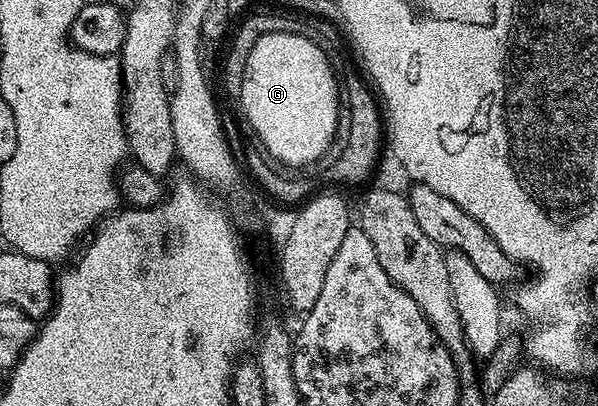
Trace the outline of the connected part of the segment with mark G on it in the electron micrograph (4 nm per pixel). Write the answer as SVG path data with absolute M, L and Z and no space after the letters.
M298 30L289 32L273 32L272 34L264 34L264 38L260 38L260 42L256 42L256 46L252 46L252 54L248 54L248 62L246 63L242 76L242 112L246 115L246 120L250 123L249 131L257 136L263 148L274 155L275 160L279 160L281 164L293 164L295 166L310 166L317 162L326 149L329 148L334 141L334 134L338 131L338 81L336 79L335 69L332 67L331 57L323 52L319 44L315 44L309 36Z

